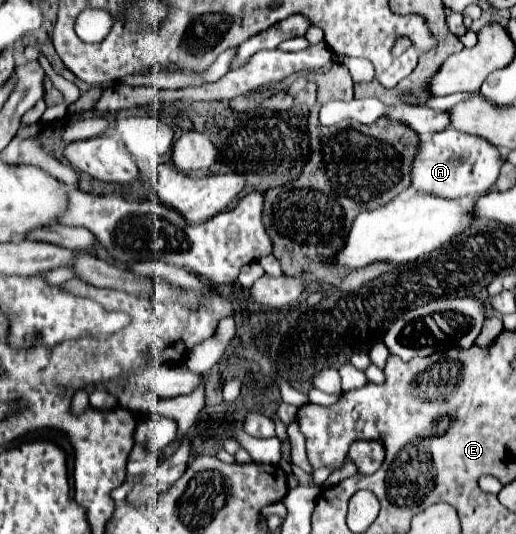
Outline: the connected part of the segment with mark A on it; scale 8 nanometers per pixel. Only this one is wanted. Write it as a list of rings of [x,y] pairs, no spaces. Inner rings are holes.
[[[446,127],[444,131],[432,135],[430,141],[418,145],[418,155],[412,161],[412,187],[416,191],[440,195],[444,199],[476,197],[496,183],[500,165],[500,153],[488,141]]]

